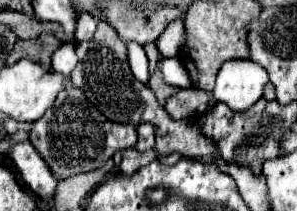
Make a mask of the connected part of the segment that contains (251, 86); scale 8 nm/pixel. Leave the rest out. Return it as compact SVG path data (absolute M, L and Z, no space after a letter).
M235 59L223 63L217 75L213 95L217 101L227 103L235 111L247 111L263 97L263 87L269 75L251 59Z

